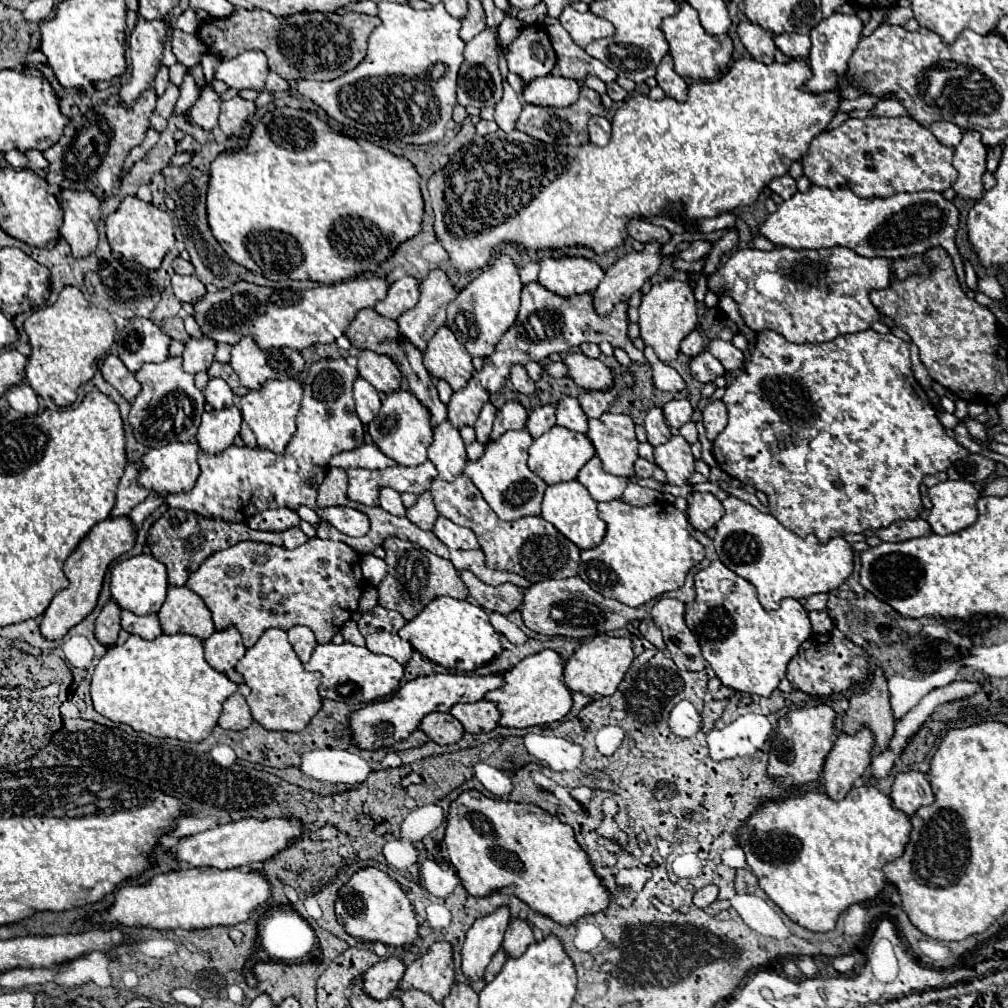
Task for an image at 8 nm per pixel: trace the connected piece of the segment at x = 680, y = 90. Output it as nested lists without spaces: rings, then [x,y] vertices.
[[[666,54],[660,64],[658,64],[658,74],[656,74],[656,82],[658,86],[666,92],[666,96],[678,100],[678,102],[684,102],[686,100],[686,92],[688,92],[688,86],[684,82],[682,76],[678,76],[674,72],[674,64],[672,64],[672,58]]]

